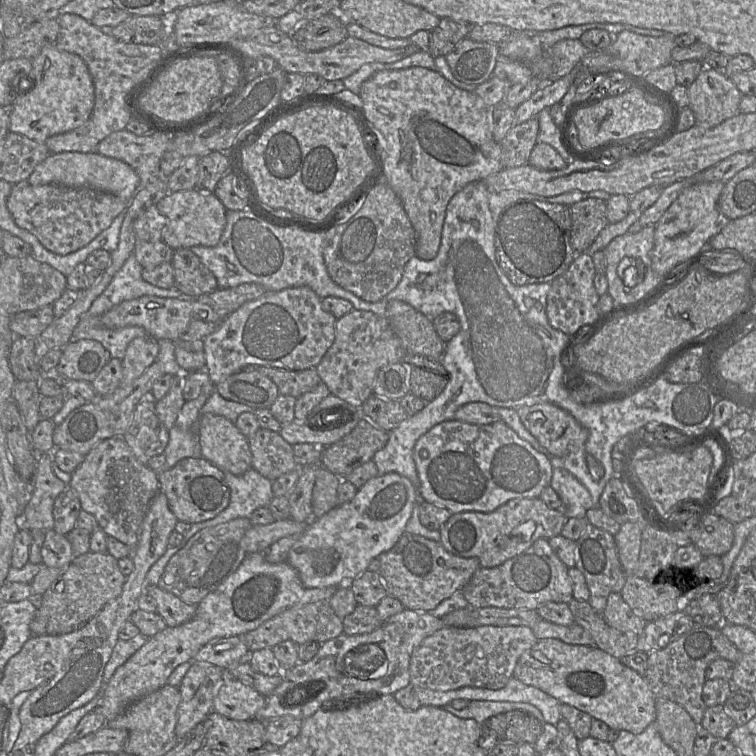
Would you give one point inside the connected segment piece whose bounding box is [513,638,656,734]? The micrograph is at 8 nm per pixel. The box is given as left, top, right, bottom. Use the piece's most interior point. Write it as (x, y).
(585, 677)

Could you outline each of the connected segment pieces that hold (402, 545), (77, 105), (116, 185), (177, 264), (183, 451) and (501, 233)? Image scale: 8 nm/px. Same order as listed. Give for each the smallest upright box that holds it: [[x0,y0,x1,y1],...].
[[379,532,480,611],[9,44,95,142],[28,152,139,202],[171,249,219,296],[161,423,202,471],[494,201,575,286]]

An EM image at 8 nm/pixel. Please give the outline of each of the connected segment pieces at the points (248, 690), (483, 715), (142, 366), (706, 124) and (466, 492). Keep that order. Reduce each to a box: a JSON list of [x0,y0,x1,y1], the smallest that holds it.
[[213,670,265,720],[442,700,544,725],[120,335,159,386],[687,69,743,128],[413,419,553,514]]

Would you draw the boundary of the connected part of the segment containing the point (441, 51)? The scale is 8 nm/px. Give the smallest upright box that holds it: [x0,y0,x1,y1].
[429,18,471,58]

